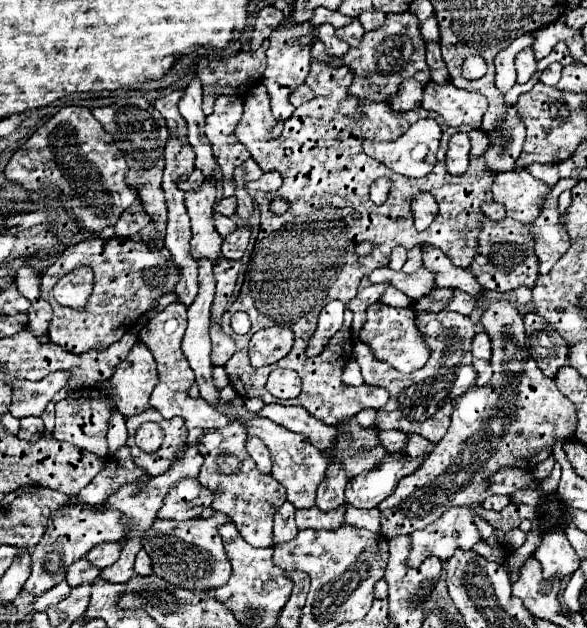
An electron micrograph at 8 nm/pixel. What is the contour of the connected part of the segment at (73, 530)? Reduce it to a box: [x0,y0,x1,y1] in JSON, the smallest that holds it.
[24,496,124,594]

